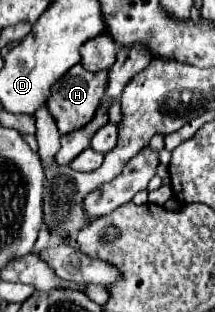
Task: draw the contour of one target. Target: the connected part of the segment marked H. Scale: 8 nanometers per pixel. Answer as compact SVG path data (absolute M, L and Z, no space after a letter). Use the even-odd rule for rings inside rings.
M75 65L63 75L53 87L51 87L51 101L47 101L53 119L57 121L57 127L61 135L71 133L75 129L81 129L91 121L95 115L95 109L99 107L99 101L103 99L103 89L107 87L107 71L85 71L81 65Z

